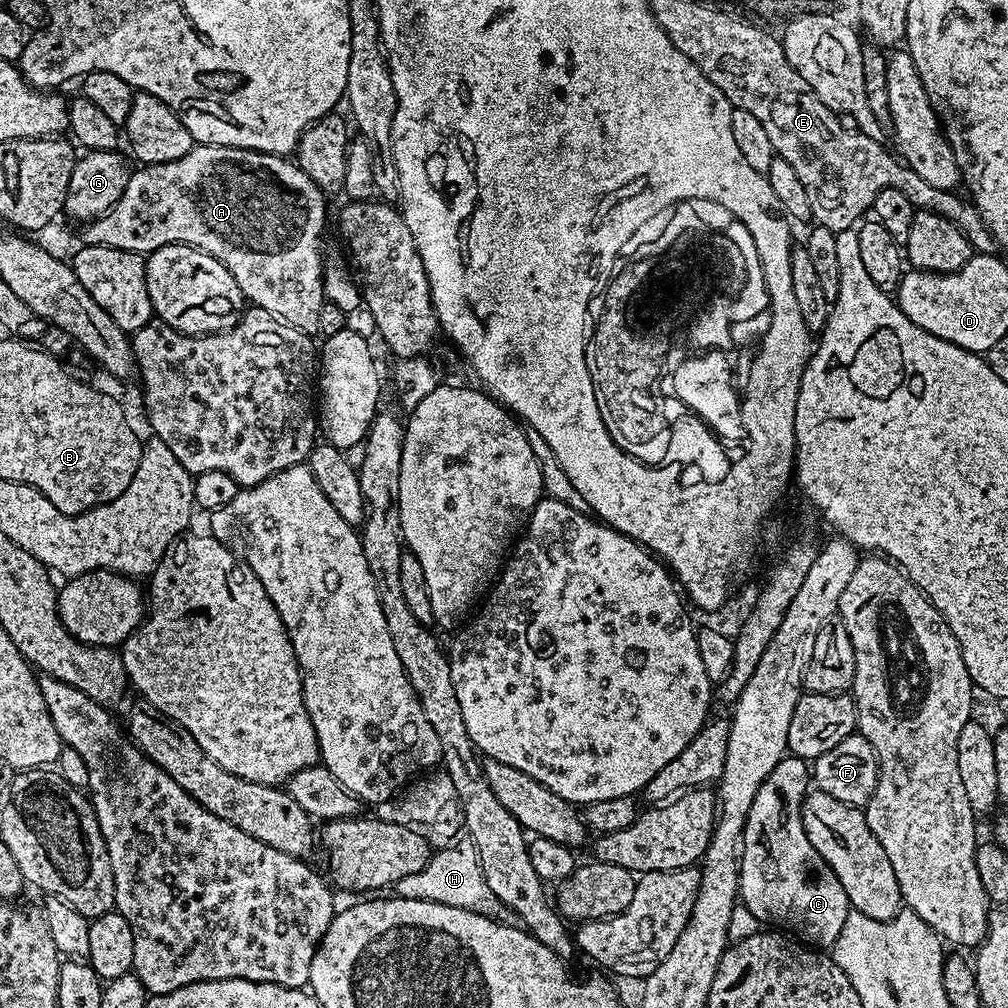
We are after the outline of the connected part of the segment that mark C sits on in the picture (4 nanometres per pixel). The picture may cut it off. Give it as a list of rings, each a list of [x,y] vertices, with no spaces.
[[[787,755],[780,760],[759,787],[744,824],[738,862],[738,892],[743,905],[761,922],[771,917],[790,928],[799,939],[816,948],[833,947],[842,932],[850,905],[837,876],[821,855],[810,845],[801,820],[801,806],[810,788],[810,768],[799,756]]]

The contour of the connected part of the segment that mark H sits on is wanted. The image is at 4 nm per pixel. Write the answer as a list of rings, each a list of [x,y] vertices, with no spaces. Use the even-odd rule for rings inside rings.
[[[466,834],[459,835],[449,846],[437,849],[426,867],[418,874],[406,875],[400,879],[394,890],[401,899],[438,901],[440,904],[453,905],[456,908],[466,908],[468,912],[490,917],[511,928],[523,927],[518,914],[507,908],[490,890],[490,886],[486,885],[473,840]]]

